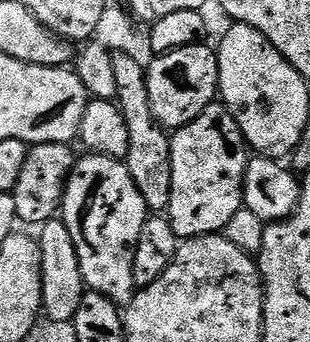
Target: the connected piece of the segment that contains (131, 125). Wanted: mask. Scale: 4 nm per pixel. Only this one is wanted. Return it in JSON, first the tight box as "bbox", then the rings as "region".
{"bbox":[111,53,171,213],"region":[[[120,53],[114,54],[111,66],[115,68],[115,89],[117,98],[115,100],[123,113],[123,121],[127,121],[127,137],[129,148],[124,157],[124,164],[128,167],[131,177],[135,181],[135,189],[143,193],[143,201],[149,206],[150,212],[161,213],[166,210],[171,201],[171,135],[168,130],[157,122],[152,113],[151,98],[148,97],[148,77],[143,65],[139,65],[134,58]]]}

